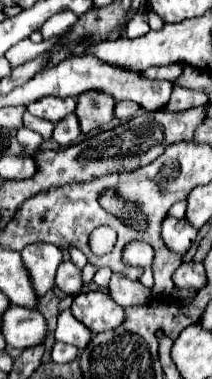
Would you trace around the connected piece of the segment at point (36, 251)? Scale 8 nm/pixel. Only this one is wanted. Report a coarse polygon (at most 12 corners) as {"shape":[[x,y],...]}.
{"shape":[[32,243],[22,249],[38,295],[54,285],[64,255],[56,245]]}

